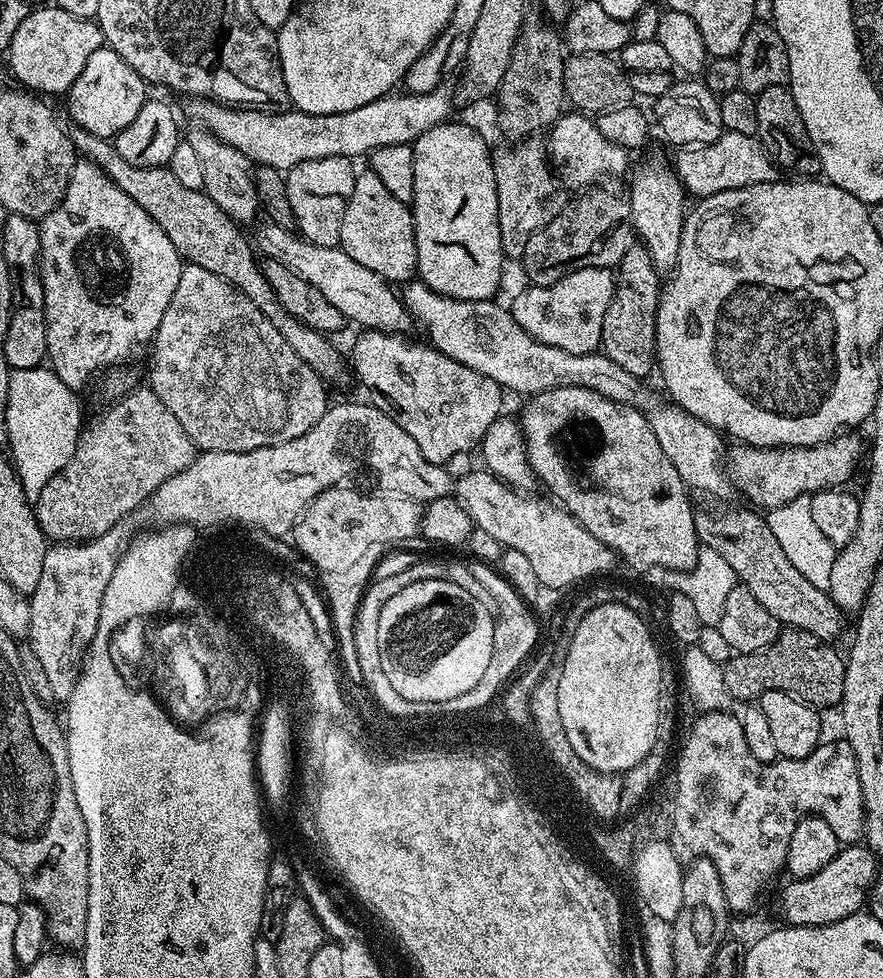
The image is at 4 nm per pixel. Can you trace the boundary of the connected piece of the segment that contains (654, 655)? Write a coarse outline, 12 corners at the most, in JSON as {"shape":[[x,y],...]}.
{"shape":[[600,605],[572,628],[558,714],[574,754],[623,774],[660,736],[660,652]]}

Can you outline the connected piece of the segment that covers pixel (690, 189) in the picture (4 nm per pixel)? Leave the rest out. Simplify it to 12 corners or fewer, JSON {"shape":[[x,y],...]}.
{"shape":[[724,130],[681,147],[692,198],[781,179],[756,136]]}

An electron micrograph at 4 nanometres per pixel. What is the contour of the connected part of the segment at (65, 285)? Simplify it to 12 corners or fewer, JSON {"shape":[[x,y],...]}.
{"shape":[[77,159],[39,221],[46,360],[80,390],[156,335],[184,264]]}

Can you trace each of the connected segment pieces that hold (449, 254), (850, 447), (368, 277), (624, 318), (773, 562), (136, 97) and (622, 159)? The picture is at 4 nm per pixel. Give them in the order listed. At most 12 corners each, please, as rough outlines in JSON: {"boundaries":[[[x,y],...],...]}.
{"boundaries":[[[468,124],[412,141],[416,276],[491,300],[506,257],[493,153]],[[860,440],[726,452],[729,481],[764,510],[845,485]],[[257,223],[261,257],[364,330],[407,333],[397,289],[337,246]],[[626,250],[600,348],[626,374],[653,375],[662,280]],[[694,511],[699,543],[781,625],[836,642],[845,613],[759,511]],[[113,48],[90,54],[66,94],[72,124],[114,138],[146,81]],[[562,114],[546,136],[553,173],[584,190],[629,171],[591,115]]]}

